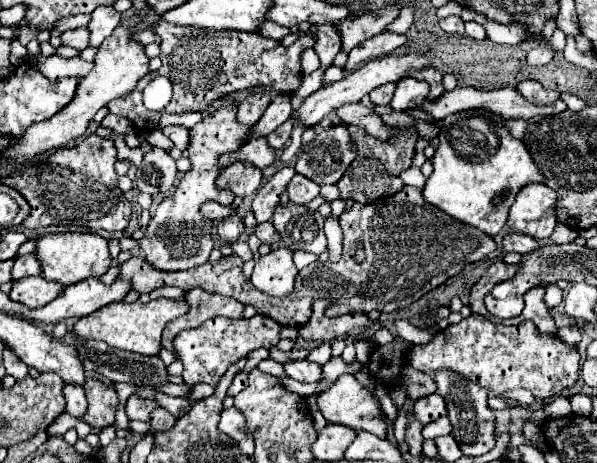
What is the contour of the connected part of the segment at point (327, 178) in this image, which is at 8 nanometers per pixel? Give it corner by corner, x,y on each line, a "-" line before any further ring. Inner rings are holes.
343,124
321,130
309,144
301,148
295,172
317,184
337,184
351,160
355,146

